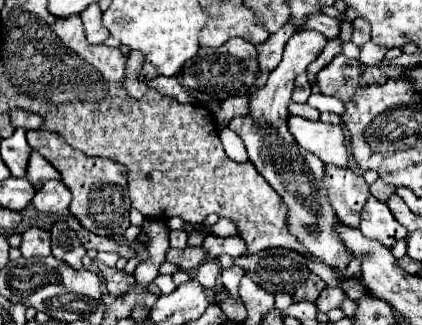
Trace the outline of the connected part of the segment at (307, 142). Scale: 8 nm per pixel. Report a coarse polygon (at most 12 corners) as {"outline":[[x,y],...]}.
{"outline":[[290,115],[300,147],[324,163],[348,167],[342,125]]}

